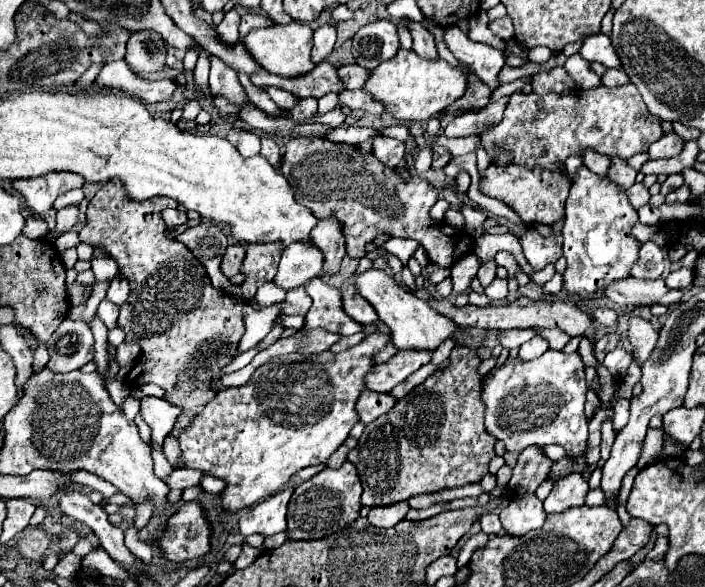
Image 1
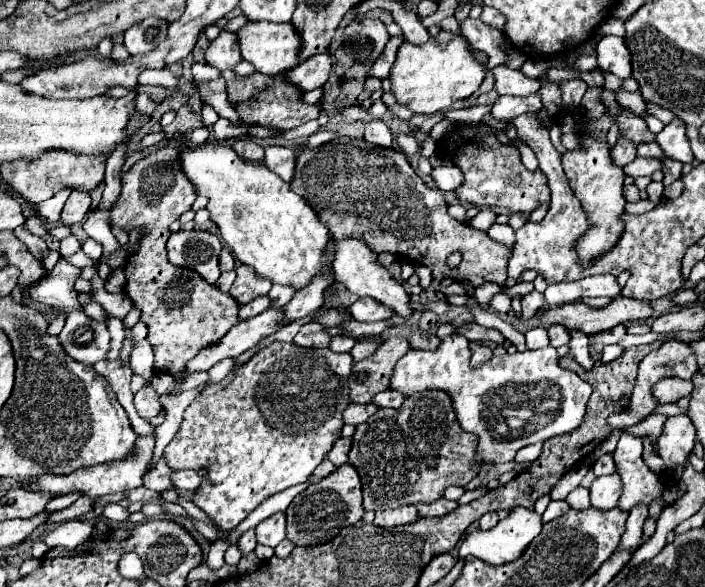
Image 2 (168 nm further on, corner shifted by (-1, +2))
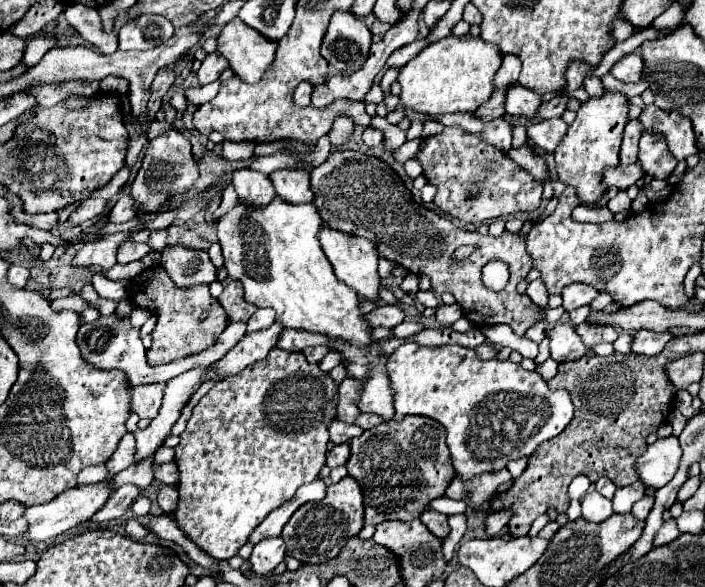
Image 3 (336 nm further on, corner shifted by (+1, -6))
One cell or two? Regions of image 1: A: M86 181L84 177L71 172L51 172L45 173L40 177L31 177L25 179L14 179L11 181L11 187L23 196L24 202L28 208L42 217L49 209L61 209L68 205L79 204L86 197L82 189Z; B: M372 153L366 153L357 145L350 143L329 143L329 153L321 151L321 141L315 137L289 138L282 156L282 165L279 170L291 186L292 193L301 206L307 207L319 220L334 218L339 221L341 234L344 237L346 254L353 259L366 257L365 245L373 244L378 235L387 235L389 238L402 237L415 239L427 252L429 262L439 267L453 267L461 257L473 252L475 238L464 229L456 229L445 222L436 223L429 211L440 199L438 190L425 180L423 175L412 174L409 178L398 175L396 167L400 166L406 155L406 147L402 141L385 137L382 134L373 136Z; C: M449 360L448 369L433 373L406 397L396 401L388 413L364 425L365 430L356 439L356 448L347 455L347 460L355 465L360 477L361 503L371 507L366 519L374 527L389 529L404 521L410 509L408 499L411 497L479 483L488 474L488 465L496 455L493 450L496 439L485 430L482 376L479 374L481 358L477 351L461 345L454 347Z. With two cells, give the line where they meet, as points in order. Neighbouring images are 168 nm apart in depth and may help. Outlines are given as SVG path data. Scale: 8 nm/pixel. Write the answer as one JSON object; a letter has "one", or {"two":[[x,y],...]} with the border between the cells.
{"A":{"two":[[81,188],[72,188],[63,192],[52,203],[52,207]]},"B":{"two":[[372,153],[384,164],[395,168]]},"C":{"two":[[407,501],[401,500],[392,504],[371,508]]}}

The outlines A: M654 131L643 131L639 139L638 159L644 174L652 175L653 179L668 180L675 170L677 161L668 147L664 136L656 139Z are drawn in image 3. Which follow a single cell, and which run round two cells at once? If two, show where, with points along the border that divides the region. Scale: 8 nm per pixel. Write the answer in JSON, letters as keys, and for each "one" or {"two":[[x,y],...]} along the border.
{"A":"one"}

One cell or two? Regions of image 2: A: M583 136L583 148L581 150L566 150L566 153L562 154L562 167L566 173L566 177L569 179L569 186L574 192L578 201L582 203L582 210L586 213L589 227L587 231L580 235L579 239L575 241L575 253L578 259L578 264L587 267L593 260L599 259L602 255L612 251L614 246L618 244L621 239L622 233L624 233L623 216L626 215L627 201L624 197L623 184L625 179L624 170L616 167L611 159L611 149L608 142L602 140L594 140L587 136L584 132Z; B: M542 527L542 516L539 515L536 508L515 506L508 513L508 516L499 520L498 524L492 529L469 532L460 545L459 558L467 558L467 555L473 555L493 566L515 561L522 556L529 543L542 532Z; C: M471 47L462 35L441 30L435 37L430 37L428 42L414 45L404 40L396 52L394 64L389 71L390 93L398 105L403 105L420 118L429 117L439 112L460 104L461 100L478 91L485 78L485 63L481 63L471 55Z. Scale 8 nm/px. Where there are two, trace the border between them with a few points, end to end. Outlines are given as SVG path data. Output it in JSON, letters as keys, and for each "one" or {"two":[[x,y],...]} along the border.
{"A":"one","B":"one","C":"one"}

